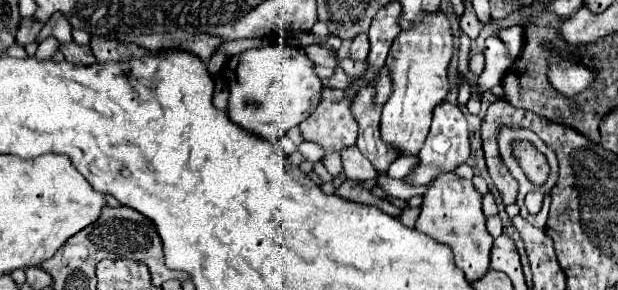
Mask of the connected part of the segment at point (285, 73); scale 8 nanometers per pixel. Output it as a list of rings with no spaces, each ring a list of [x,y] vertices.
[[[266,45],[238,53],[224,65],[222,75],[230,87],[228,117],[270,143],[280,141],[292,127],[310,117],[324,89],[306,51],[290,45]]]

